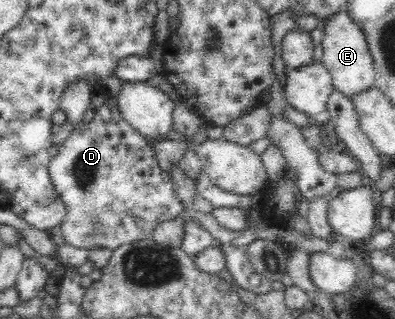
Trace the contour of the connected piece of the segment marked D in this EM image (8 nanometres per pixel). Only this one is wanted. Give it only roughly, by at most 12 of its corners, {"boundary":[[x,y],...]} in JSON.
{"boundary":[[117,96],[50,158],[67,244],[115,249],[185,210]]}

